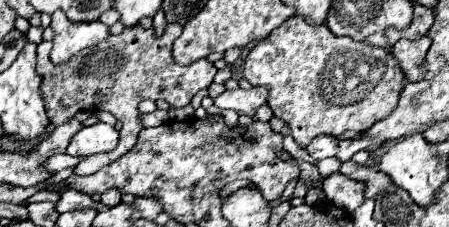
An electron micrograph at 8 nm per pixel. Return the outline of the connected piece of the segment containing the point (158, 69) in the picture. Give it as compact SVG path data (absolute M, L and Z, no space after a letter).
M168 23L164 33L158 37L154 27L144 29L140 25L126 27L120 35L110 35L106 41L98 43L92 49L80 51L72 63L52 65L50 63L50 41L42 41L38 45L38 59L36 59L36 73L42 77L42 97L46 103L46 113L52 125L66 123L66 119L74 117L78 111L110 111L118 121L124 123L120 131L120 141L114 151L100 153L98 157L84 159L74 167L74 175L90 175L96 173L100 167L110 165L114 159L128 153L142 131L138 103L144 99L164 99L170 107L180 109L186 107L192 97L200 91L210 87L216 67L208 59L194 61L192 65L178 65L172 59L172 43L180 37L182 25Z

